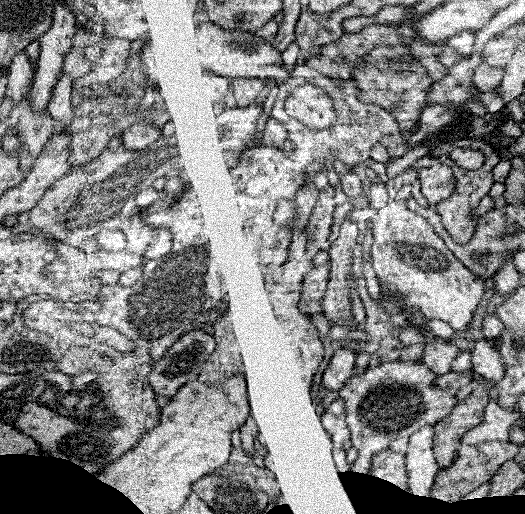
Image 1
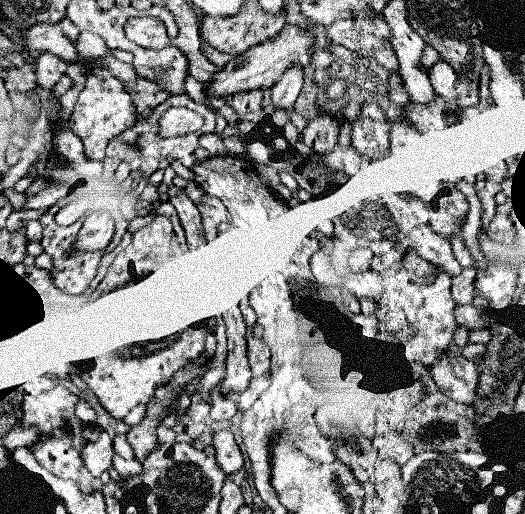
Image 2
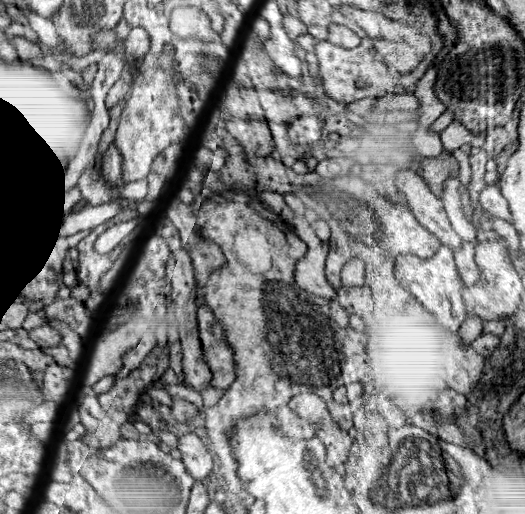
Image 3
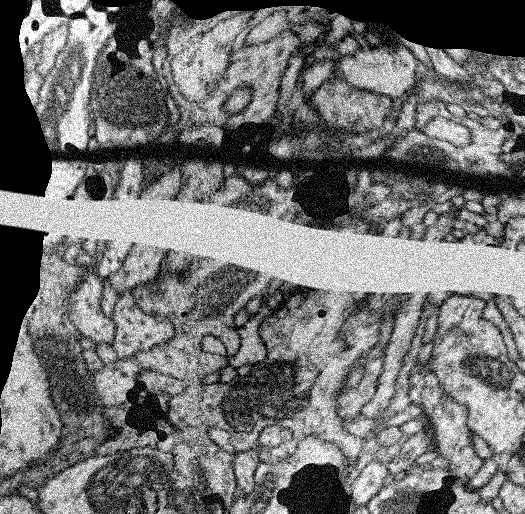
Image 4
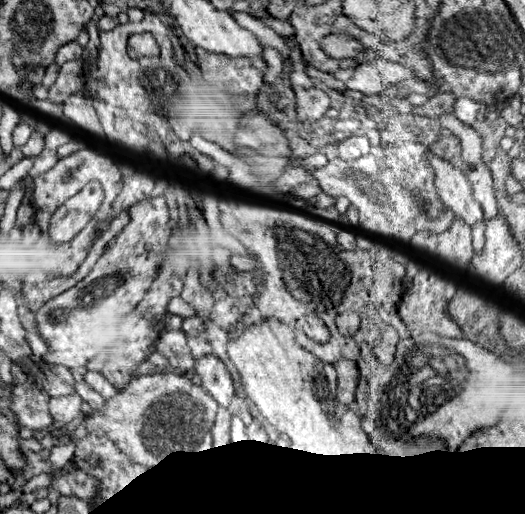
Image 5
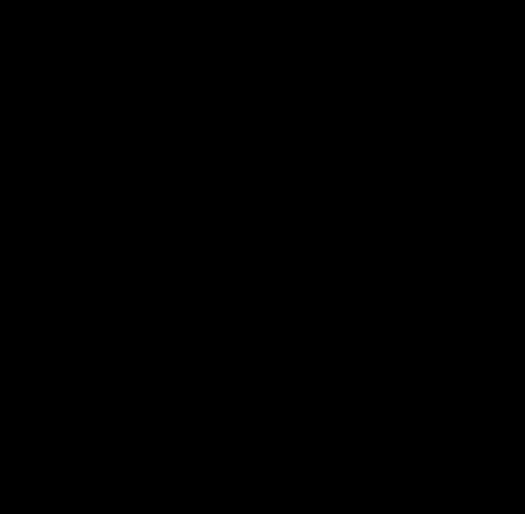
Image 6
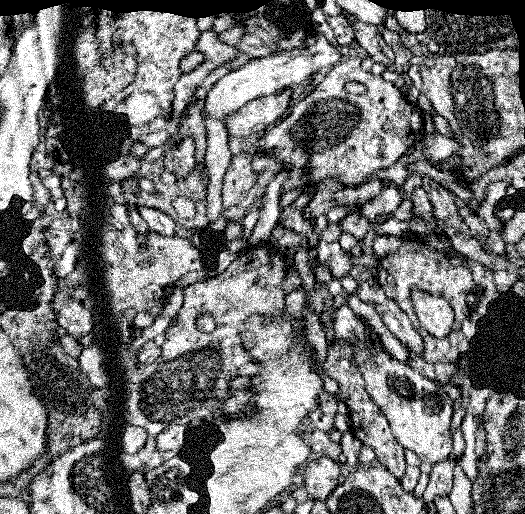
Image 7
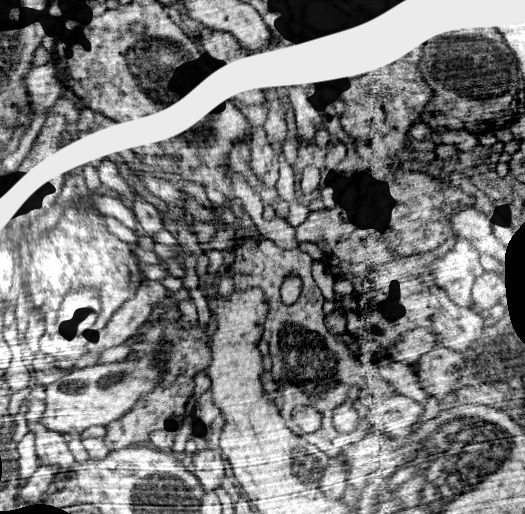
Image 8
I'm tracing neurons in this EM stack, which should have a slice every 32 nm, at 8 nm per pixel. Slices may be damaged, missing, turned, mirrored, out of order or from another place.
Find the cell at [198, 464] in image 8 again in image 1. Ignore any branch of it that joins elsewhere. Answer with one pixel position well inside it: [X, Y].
[338, 374]

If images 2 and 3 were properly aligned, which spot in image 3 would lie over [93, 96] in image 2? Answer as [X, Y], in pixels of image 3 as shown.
[141, 99]

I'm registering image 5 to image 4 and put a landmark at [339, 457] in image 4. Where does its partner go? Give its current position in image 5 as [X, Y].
[247, 347]

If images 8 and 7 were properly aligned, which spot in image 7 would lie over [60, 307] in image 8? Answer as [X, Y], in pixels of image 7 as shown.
[450, 310]

